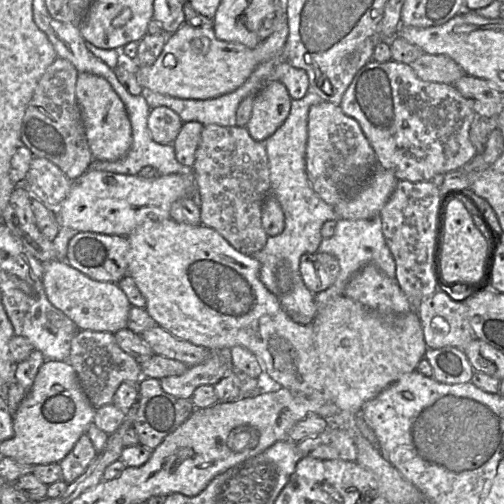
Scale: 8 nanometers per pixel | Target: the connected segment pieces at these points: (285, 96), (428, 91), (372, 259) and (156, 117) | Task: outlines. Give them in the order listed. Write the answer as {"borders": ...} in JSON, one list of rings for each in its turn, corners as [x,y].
{"borders":[[[[279,80],[264,84],[255,95],[249,121],[245,125],[250,136],[259,142],[270,137],[286,120],[291,97]]],[[[371,60],[356,73],[353,81],[345,91],[339,105],[347,116],[354,118],[359,123],[376,154],[378,168],[390,170],[398,180],[407,180],[410,182],[432,181],[432,179],[438,174],[446,174],[462,167],[477,154],[476,149],[470,140],[470,127],[476,117],[476,112],[469,102],[452,84],[421,80],[417,77],[409,64],[396,62],[394,60],[389,60],[388,62],[383,63]]],[[[380,214],[370,219],[337,219],[334,234],[330,238],[322,238],[316,252],[325,252],[333,255],[338,260],[340,266],[340,271],[334,283],[326,290],[315,294],[317,310],[330,299],[337,296],[343,296],[345,286],[349,279],[361,267],[368,263],[375,264],[390,278],[395,278],[396,276],[395,260],[386,244],[382,232],[382,220]]],[[[160,106],[150,110],[148,129],[156,143],[173,145],[182,125],[179,115],[168,107]]]]}

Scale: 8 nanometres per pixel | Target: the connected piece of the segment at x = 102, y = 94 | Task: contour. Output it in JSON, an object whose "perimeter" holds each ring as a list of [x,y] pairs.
{"perimeter":[[[79,73],[76,83],[76,98],[93,159],[117,161],[123,158],[133,143],[132,127],[125,105],[110,83],[104,78],[90,73]]]}

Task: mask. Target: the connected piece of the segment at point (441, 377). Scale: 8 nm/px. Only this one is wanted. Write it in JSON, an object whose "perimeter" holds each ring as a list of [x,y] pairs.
{"perimeter":[[[451,346],[427,348],[424,358],[430,363],[436,381],[444,384],[471,382],[474,369],[464,351]]]}

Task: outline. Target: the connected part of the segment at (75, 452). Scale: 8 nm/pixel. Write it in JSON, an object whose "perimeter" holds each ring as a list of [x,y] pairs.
{"perimeter":[[[87,432],[81,435],[73,449],[58,464],[62,469],[63,480],[70,484],[81,476],[96,458],[97,452]]]}

